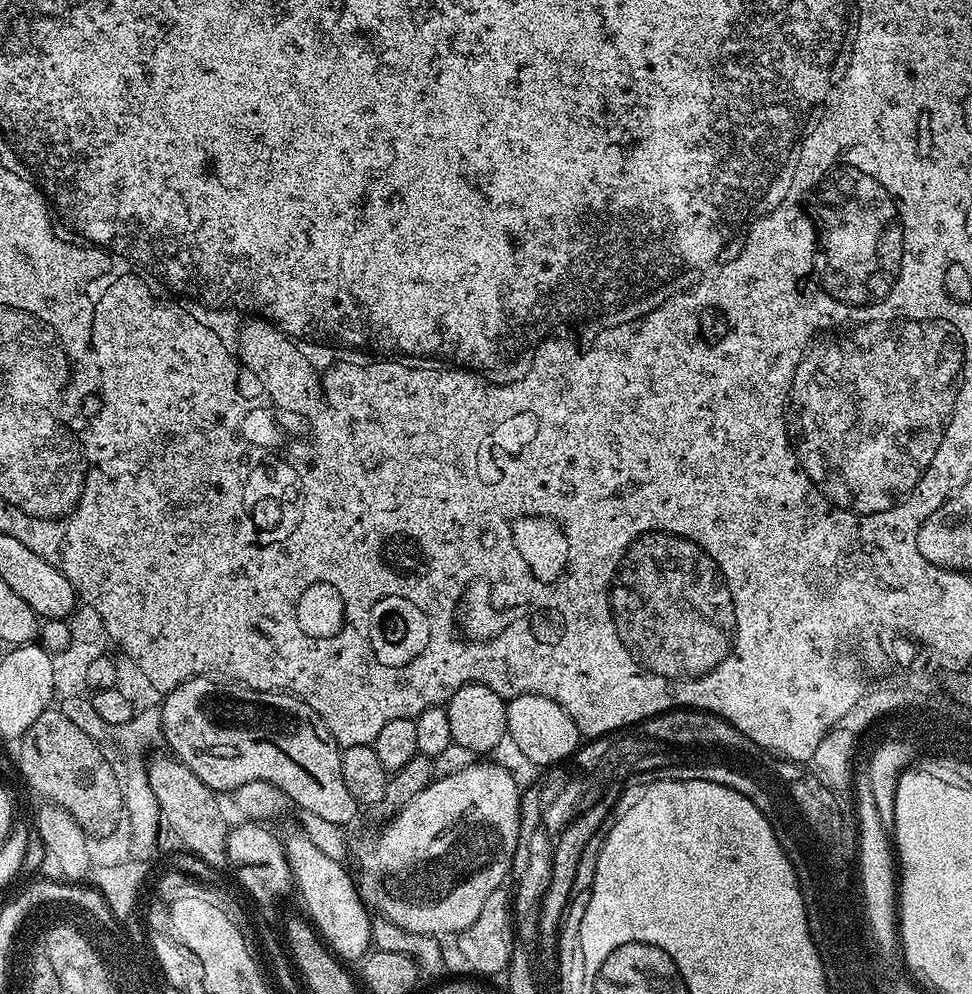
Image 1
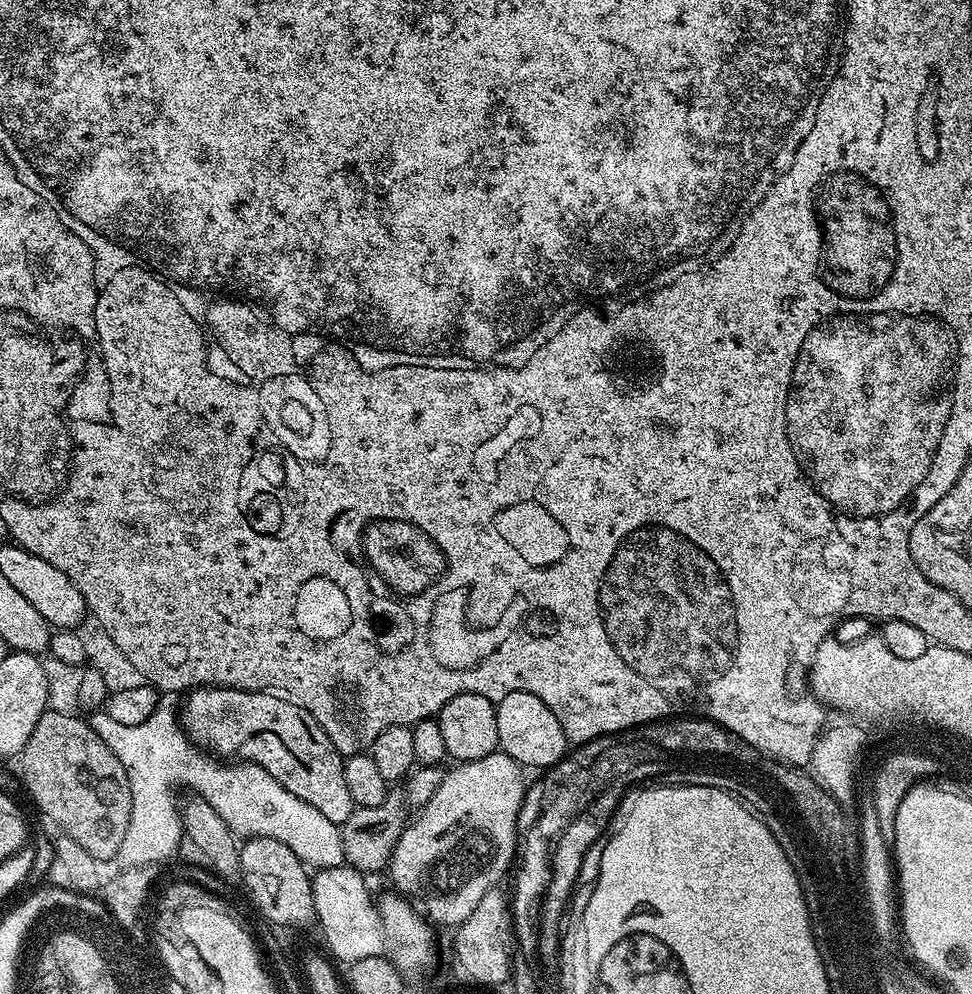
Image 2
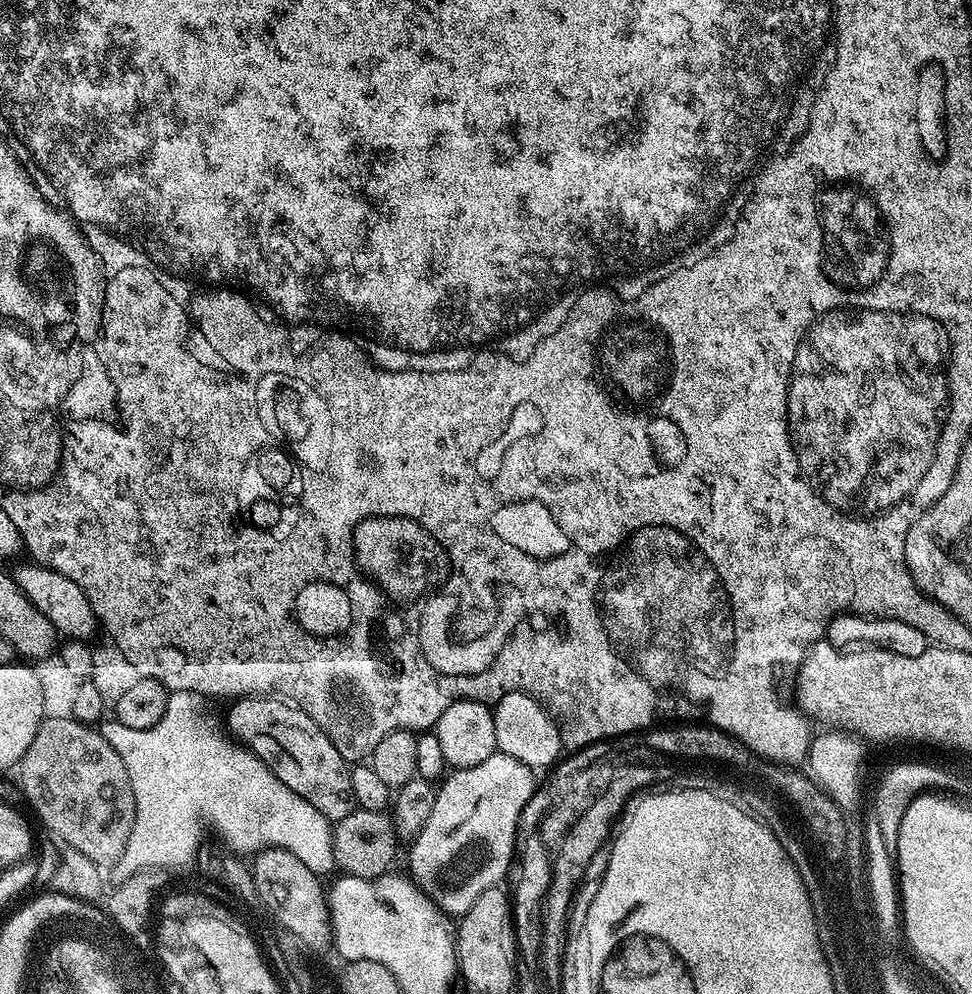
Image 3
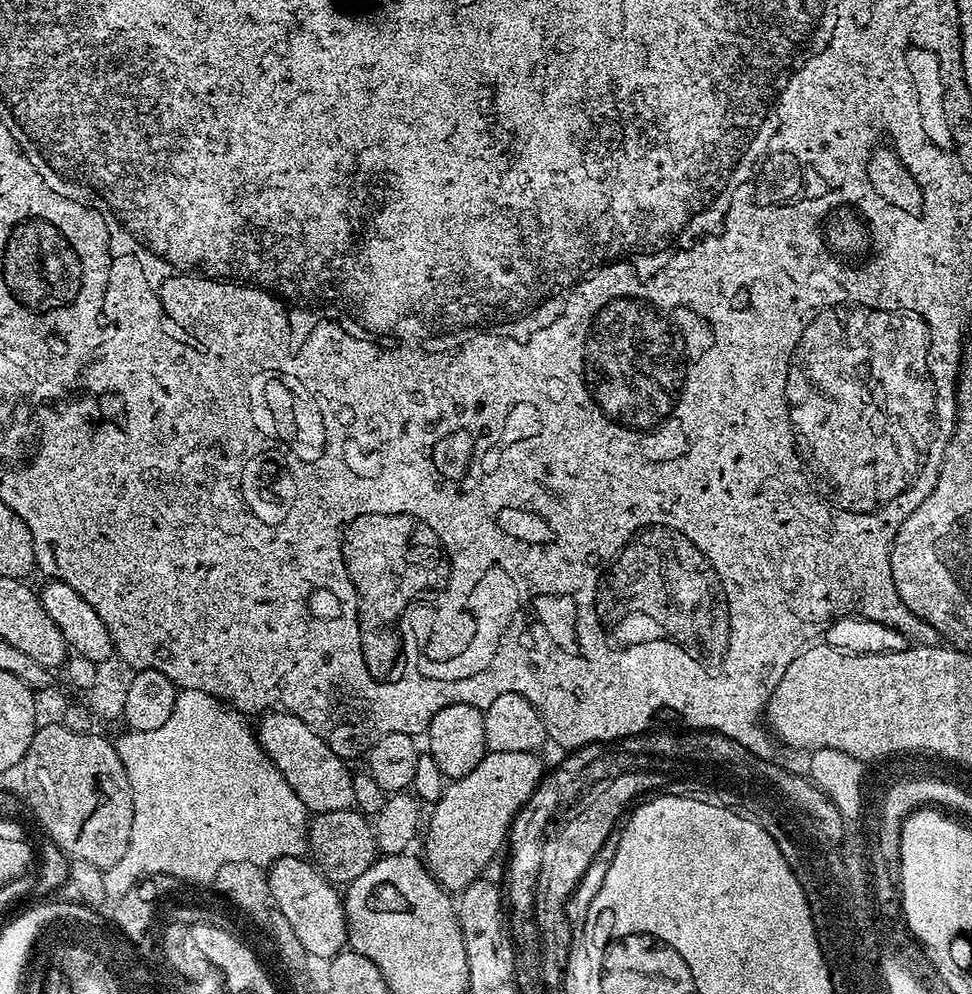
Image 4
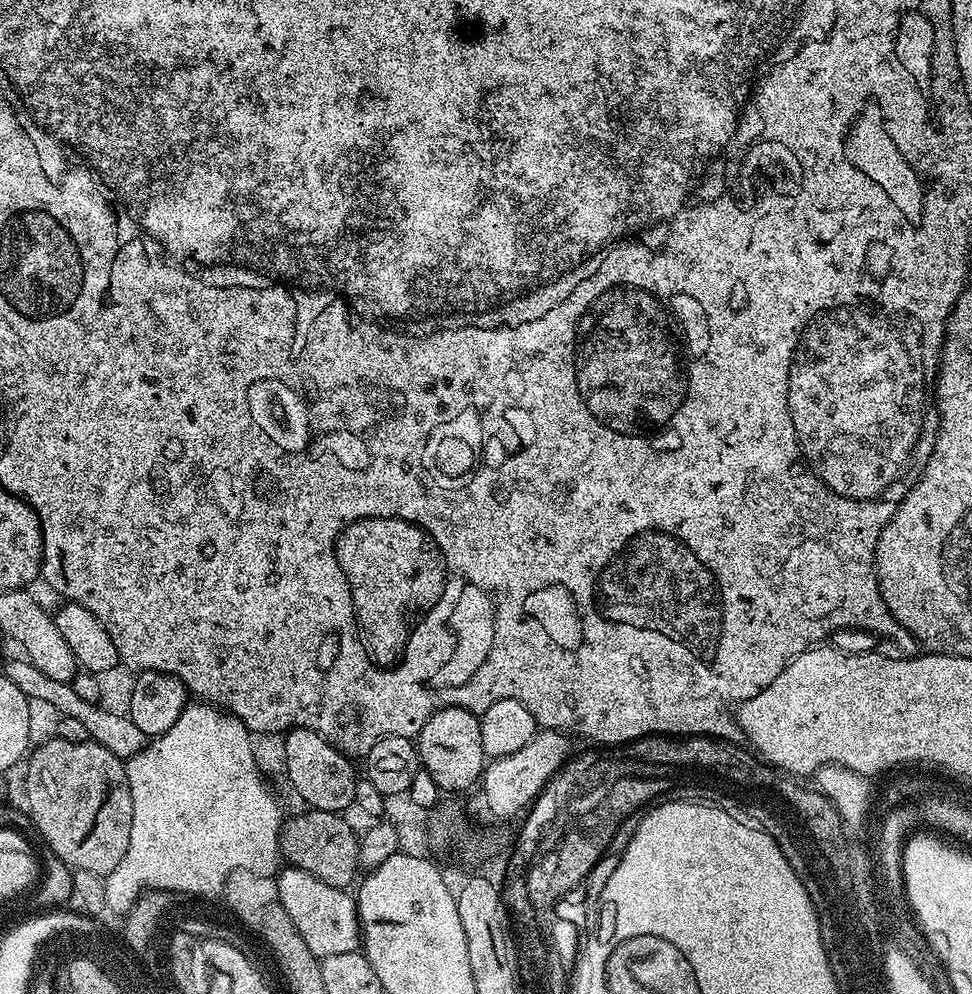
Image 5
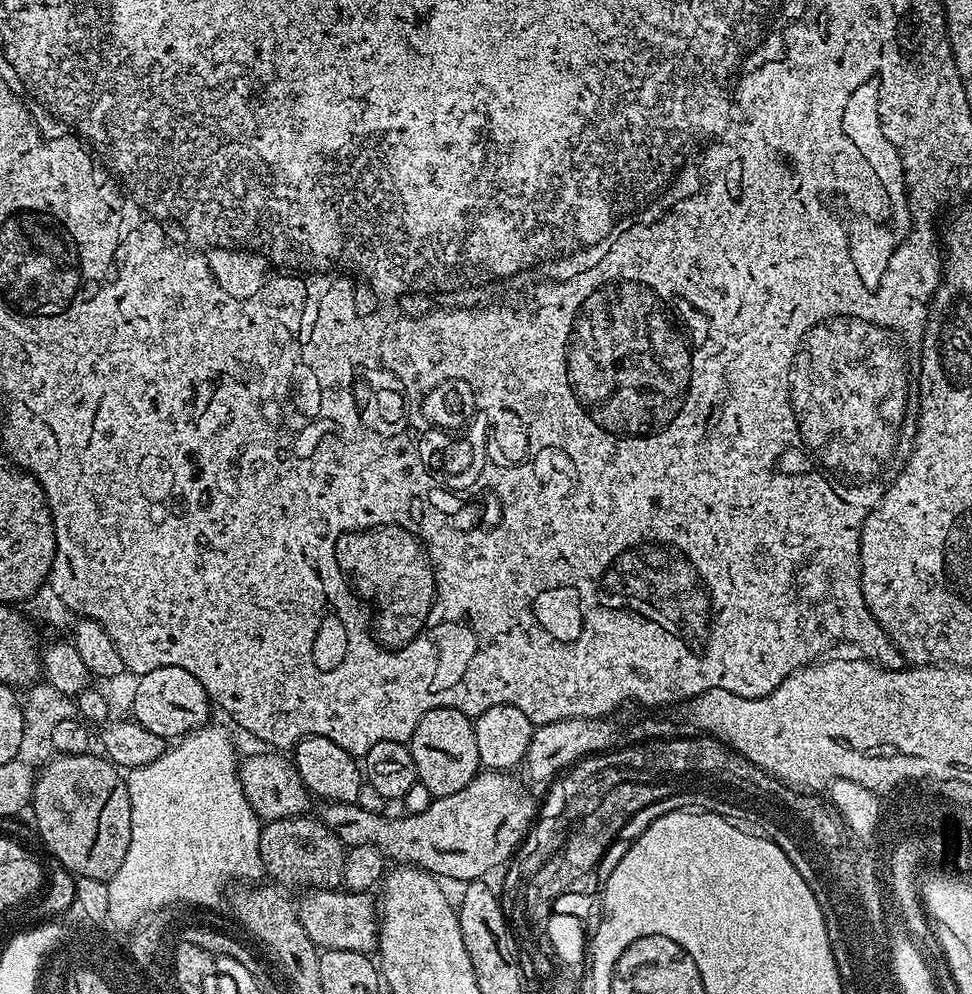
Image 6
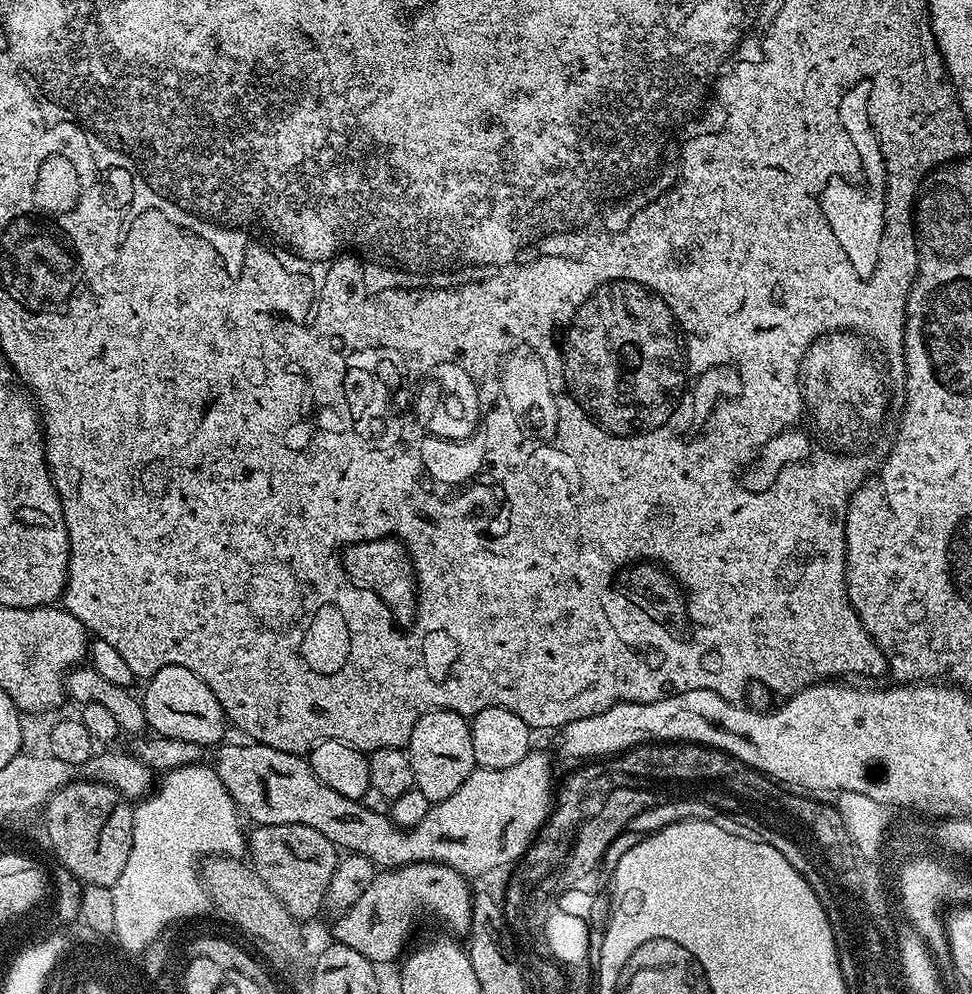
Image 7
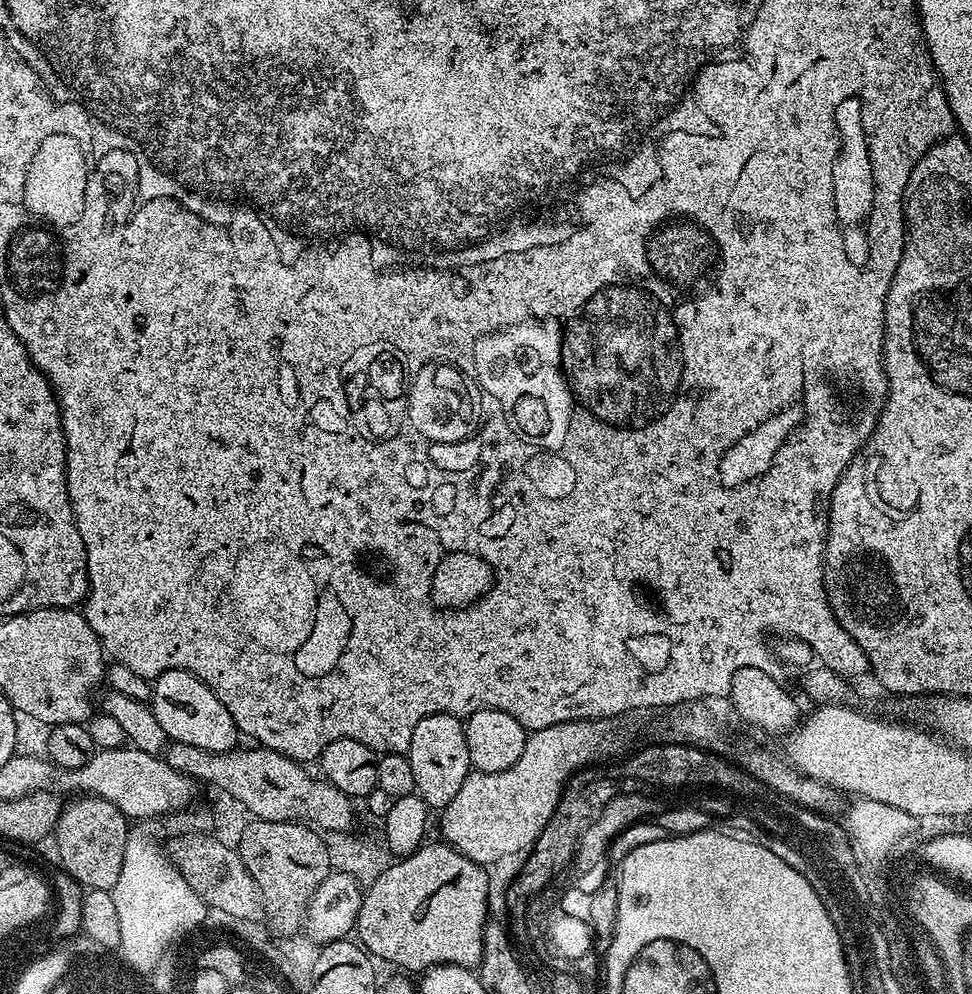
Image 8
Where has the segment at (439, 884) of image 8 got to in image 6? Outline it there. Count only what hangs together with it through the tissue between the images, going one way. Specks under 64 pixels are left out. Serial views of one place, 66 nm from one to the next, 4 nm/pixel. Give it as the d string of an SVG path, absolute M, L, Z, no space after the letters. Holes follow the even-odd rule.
M317 888L303 893L298 900L298 911L306 934L321 950L350 950L372 954L380 942L380 922L377 901L371 900L368 892L350 892Z

